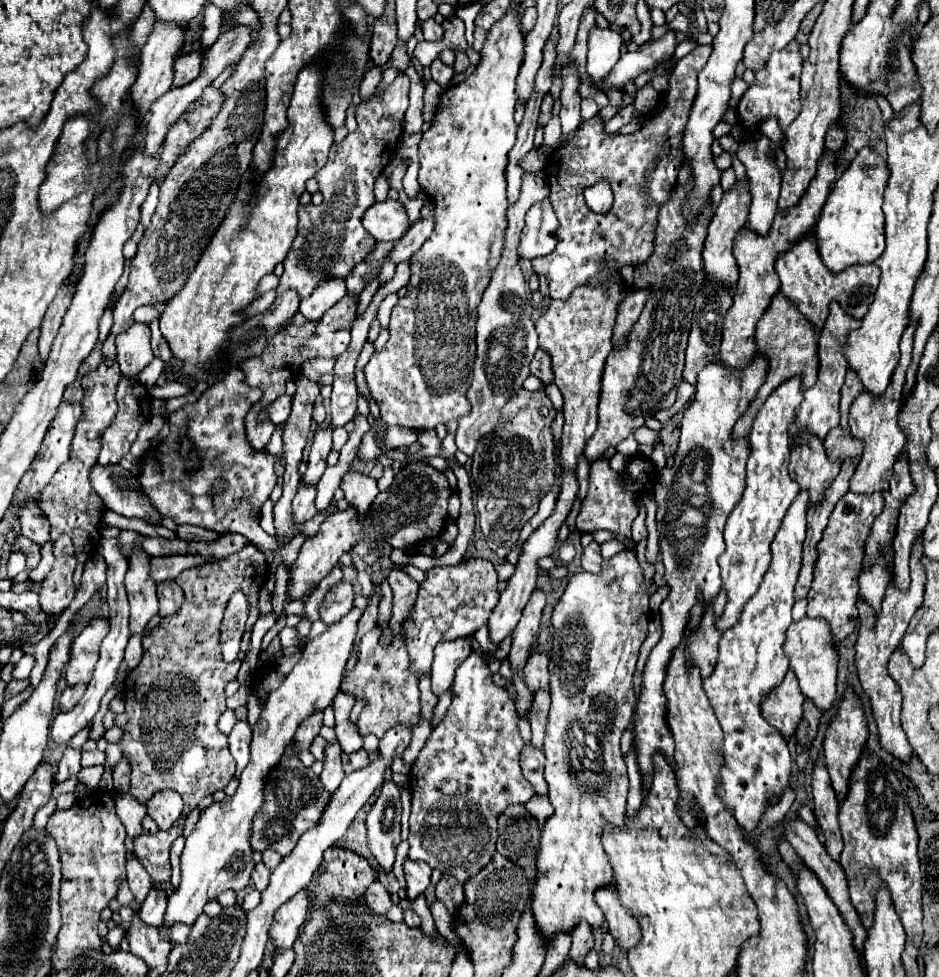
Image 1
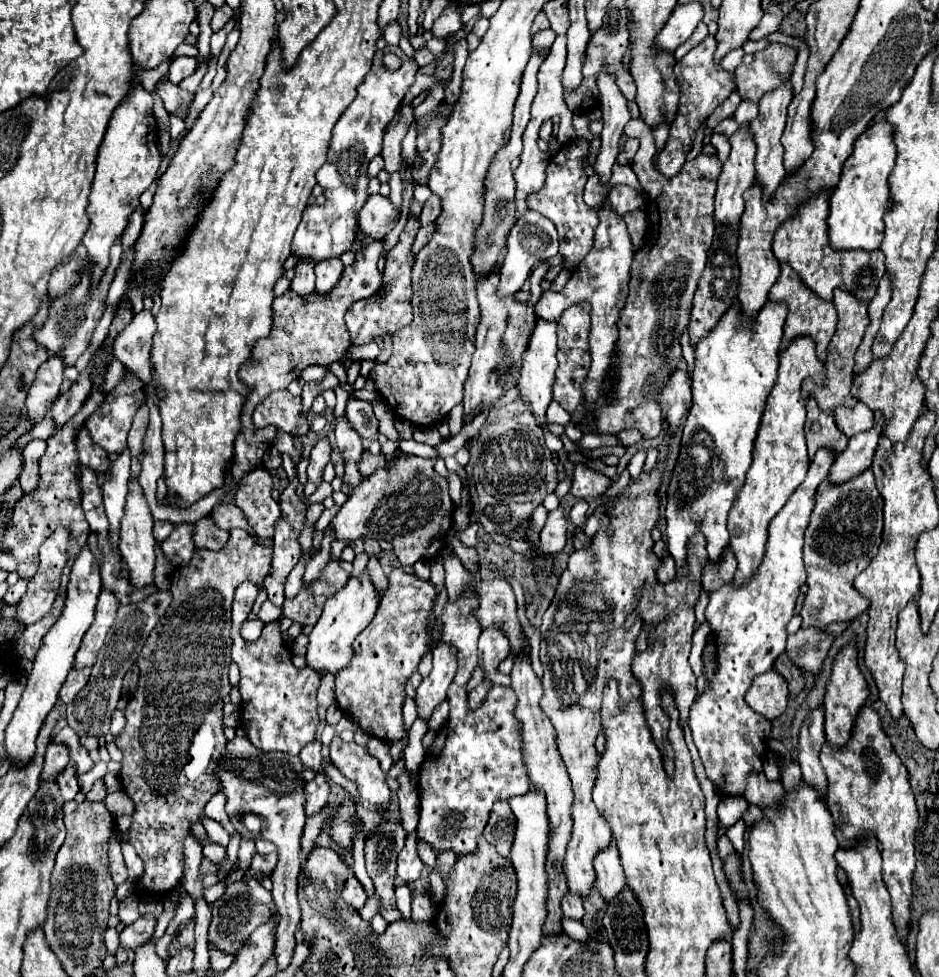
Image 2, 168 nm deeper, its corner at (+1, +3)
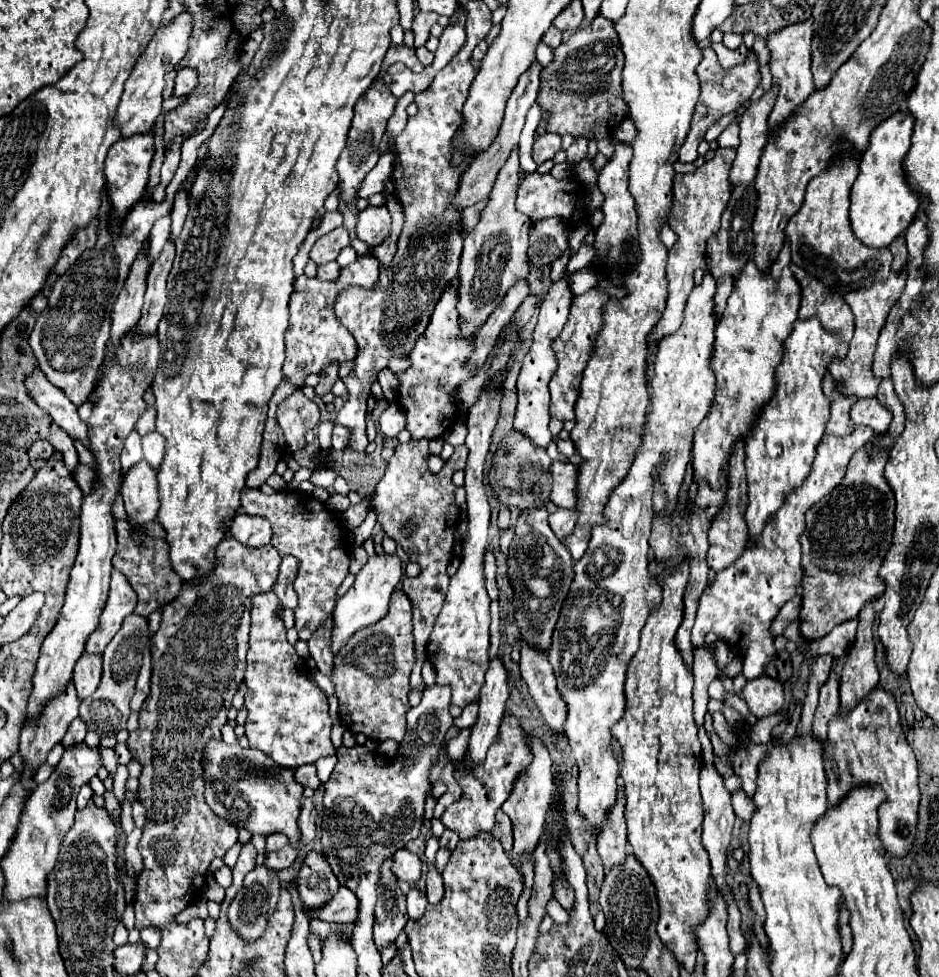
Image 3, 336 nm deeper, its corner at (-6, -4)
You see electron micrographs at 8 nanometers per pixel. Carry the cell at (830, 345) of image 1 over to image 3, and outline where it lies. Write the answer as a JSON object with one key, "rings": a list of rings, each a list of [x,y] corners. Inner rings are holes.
{"rings":[[[903,267],[901,271],[891,271],[887,281],[845,293],[845,301],[851,305],[851,309],[855,313],[855,335],[849,343],[847,357],[829,365],[829,371],[835,377],[835,381],[839,383],[841,393],[855,395],[855,397],[875,397],[877,395],[877,387],[881,381],[873,375],[873,353],[875,353],[875,345],[879,339],[879,331],[883,327],[883,321],[887,319],[889,307],[893,305],[893,299],[897,299],[903,293],[905,279],[907,279],[907,267]]]}

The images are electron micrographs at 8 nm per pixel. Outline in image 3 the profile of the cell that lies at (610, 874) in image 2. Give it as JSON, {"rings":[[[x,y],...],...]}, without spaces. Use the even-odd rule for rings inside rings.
{"rings":[[[623,787],[617,789],[617,801],[607,811],[607,825],[597,835],[597,851],[603,859],[605,869],[613,865],[623,865],[623,857],[627,855],[627,827],[625,827],[625,793]]]}

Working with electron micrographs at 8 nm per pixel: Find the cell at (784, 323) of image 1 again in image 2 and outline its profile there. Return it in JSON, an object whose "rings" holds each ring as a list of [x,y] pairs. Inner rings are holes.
{"rings":[[[782,264],[782,274],[778,278],[778,282],[772,286],[770,294],[768,294],[768,302],[784,302],[788,306],[788,316],[786,316],[786,324],[784,324],[784,338],[782,338],[782,350],[788,348],[798,336],[808,336],[814,340],[816,344],[816,356],[820,362],[824,362],[826,358],[826,348],[828,342],[836,330],[836,308],[832,306],[832,302],[824,302],[822,298],[816,298],[810,294],[810,290],[800,284],[798,274],[790,268]]]}

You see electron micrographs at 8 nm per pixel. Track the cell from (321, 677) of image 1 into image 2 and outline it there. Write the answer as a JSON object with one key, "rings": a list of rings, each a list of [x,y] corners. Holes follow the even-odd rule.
{"rings":[[[364,570],[364,574],[360,578],[350,578],[350,582],[348,582],[348,586],[344,586],[344,590],[336,592],[332,598],[328,598],[320,620],[316,622],[314,630],[308,636],[310,642],[308,642],[306,664],[310,668],[314,668],[320,676],[324,676],[324,674],[338,676],[338,672],[344,666],[348,666],[348,662],[352,660],[354,638],[372,622],[376,608],[378,608],[378,596],[368,578],[368,572]]]}

